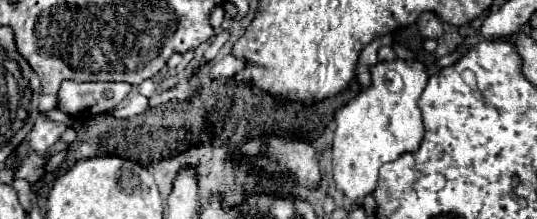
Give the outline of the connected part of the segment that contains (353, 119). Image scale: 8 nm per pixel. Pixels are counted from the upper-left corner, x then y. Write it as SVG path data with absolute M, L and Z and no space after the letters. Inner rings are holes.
M381 61L373 65L371 69L371 85L357 93L347 105L339 107L335 113L335 139L333 139L333 177L337 183L337 189L345 193L349 199L361 199L375 191L377 187L377 171L381 165L395 161L397 157L405 153L415 153L423 141L425 129L421 121L421 109L419 109L419 97L429 81L427 67L421 61Z

